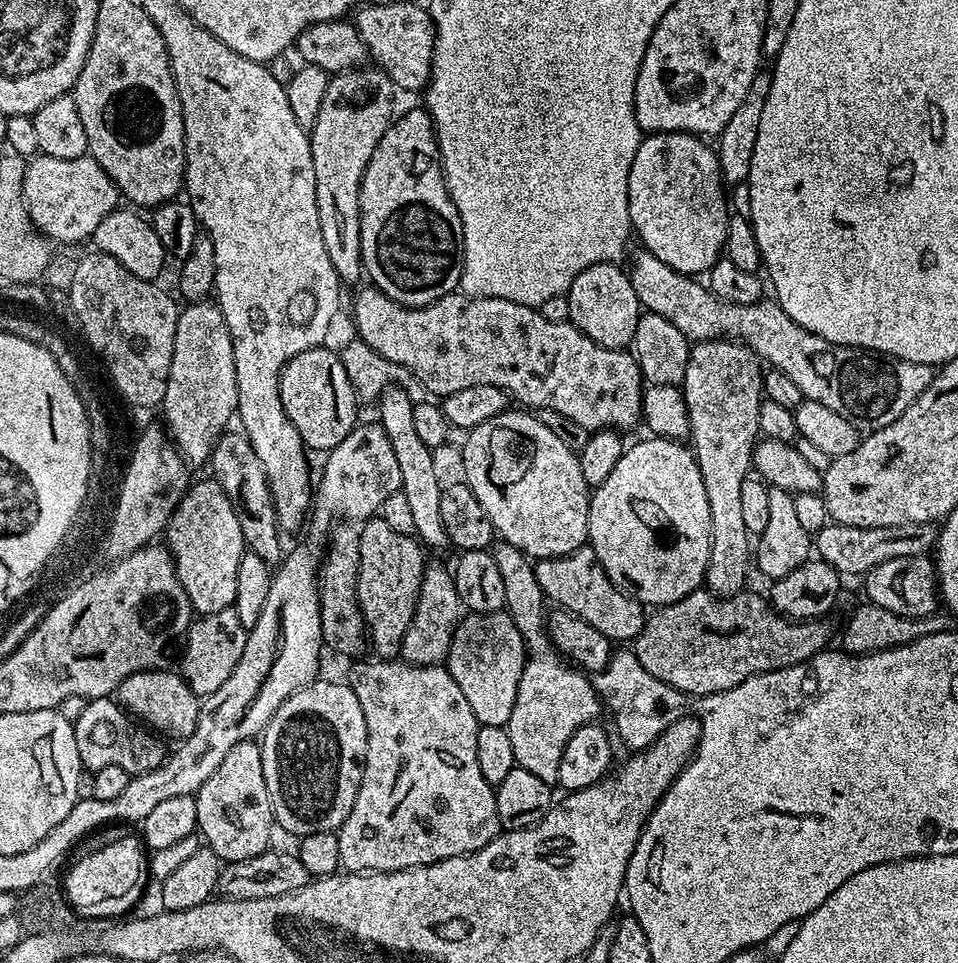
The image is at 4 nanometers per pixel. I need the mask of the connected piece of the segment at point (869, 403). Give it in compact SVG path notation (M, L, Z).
M643 250L637 252L637 256L632 260L630 275L634 294L638 294L640 299L641 309L674 322L674 326L678 326L678 330L682 330L682 334L686 334L689 341L734 340L746 345L751 352L755 352L760 357L761 361L768 363L769 360L772 363L769 365L775 371L788 375L796 383L798 390L802 390L805 400L822 402L826 410L834 410L834 414L842 414L842 418L846 418L850 426L860 429L861 433L877 432L890 426L890 422L898 422L898 418L902 418L904 411L924 393L926 386L930 386L934 375L931 364L884 359L862 348L831 344L826 342L826 338L818 334L810 334L810 330L798 326L798 322L794 322L786 314L786 310L782 310L782 306L775 298L762 298L757 304L734 304L727 300L719 300L712 293L711 288L701 281L701 285L699 284L699 279L676 272L658 258L654 258L654 254Z

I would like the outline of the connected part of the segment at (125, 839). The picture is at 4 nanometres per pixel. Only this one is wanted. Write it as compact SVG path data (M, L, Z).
M124 834L118 842L102 850L81 855L81 860L67 869L68 877L64 880L67 903L73 909L85 908L92 916L123 917L123 912L139 898L140 879L146 876L146 848L137 837L136 840Z

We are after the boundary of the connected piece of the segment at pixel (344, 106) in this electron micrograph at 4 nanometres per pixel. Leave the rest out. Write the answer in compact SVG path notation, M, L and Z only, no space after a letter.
M368 66L353 68L351 72L333 75L328 82L328 89L322 100L318 118L310 129L312 141L312 157L314 158L314 186L318 202L318 226L322 226L322 242L326 242L326 254L330 254L330 262L338 274L341 285L359 285L362 280L364 259L362 258L362 242L360 241L360 187L366 174L366 166L378 150L378 142L382 142L382 134L386 134L388 125L394 119L392 112L392 80L382 70L371 72Z

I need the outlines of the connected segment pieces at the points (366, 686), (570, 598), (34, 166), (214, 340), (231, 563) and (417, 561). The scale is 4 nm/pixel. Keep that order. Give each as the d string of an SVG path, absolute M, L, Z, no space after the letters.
M373 660L370 664L358 662L348 678L348 685L355 692L355 697L361 706L364 720L366 720L367 750L364 759L364 777L358 790L358 798L354 798L354 806L336 832L338 838L338 854L340 868L348 874L367 874L370 872L403 872L410 868L423 868L425 864L440 864L446 858L465 856L467 852L476 852L482 846L489 844L494 837L500 835L502 829L498 818L496 793L493 785L482 778L482 770L478 765L477 742L478 722L474 710L456 684L453 676L441 665L407 664L401 660Z
M591 546L579 548L569 556L558 556L554 560L536 560L534 567L538 586L551 603L553 600L561 609L590 622L590 626L594 626L594 630L598 630L598 634L608 640L632 642L643 630L646 619L645 605L614 586Z
M40 154L27 161L24 170L24 205L28 217L32 220L32 227L43 234L49 241L61 240L64 244L76 244L79 240L87 241L98 230L98 222L106 218L111 212L117 211L118 193L116 183L102 170L97 160L85 154L67 160L66 158L50 158Z
M201 298L180 308L168 378L162 401L167 435L189 465L203 460L205 463L211 457L212 447L229 427L228 419L236 416L238 402L230 330L219 304L211 299Z
M205 478L191 485L168 520L166 547L176 563L176 573L192 603L193 613L205 616L236 603L238 566L246 545L238 514L217 480Z
M373 518L370 520L365 520L363 523L359 525L358 528L360 534L360 565L358 566L358 590L356 593L358 594L358 602L360 603L360 609L362 610L362 614L364 615L364 619L366 621L367 627L370 629L371 636L371 651L376 651L375 654L380 658L392 658L399 653L400 643L402 642L402 638L406 634L406 630L411 626L412 619L414 618L414 610L416 609L416 603L418 602L418 594L420 593L420 578L426 567L426 559L424 560L424 552L420 547L422 547L421 541L417 539L416 536L407 536L406 534L398 534L394 531L391 526L389 526L386 522L382 522L378 518Z

